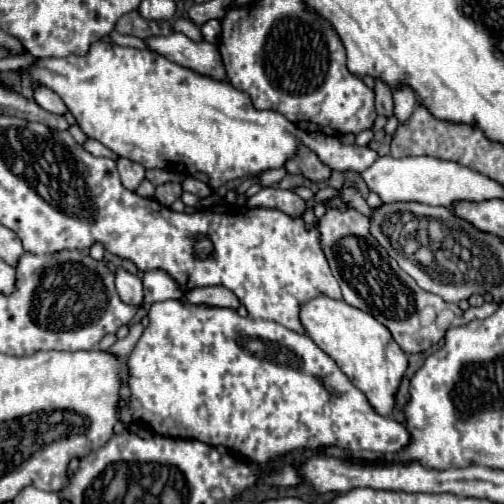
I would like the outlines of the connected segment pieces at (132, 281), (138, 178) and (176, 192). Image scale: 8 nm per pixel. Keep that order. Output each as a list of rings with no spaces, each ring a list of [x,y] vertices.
[[[123,267],[115,271],[115,287],[121,301],[129,305],[141,305],[143,301],[143,283],[137,275],[125,271]]]
[[[125,157],[117,159],[117,169],[119,169],[119,175],[121,175],[123,187],[129,189],[129,191],[135,191],[139,187],[139,183],[145,179],[145,169],[139,163],[133,163]]]
[[[165,183],[165,185],[159,185],[155,191],[155,199],[167,207],[179,197],[181,197],[181,185],[179,183]]]

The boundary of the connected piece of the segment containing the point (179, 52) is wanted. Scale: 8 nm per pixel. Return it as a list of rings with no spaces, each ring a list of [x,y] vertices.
[[[175,31],[167,37],[161,37],[161,35],[147,37],[147,39],[143,39],[143,43],[147,45],[147,49],[167,57],[169,61],[173,61],[177,65],[183,65],[197,73],[209,75],[213,79],[221,79],[221,81],[227,79],[217,47],[207,41],[195,43],[189,37],[185,37],[183,33]]]

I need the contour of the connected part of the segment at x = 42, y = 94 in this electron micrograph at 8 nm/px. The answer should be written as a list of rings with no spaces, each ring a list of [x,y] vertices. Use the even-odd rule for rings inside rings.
[[[39,85],[39,87],[33,91],[33,97],[35,97],[35,101],[37,101],[43,109],[47,109],[47,111],[51,111],[51,113],[63,115],[63,113],[67,111],[67,107],[65,107],[65,103],[61,101],[61,97],[59,97],[57,93],[53,93],[51,89],[43,87],[43,85]]]

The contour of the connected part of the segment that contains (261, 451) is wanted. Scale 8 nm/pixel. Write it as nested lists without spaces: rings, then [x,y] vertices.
[[[167,299],[153,303],[149,313],[149,325],[145,327],[141,339],[135,343],[133,351],[127,355],[127,371],[129,371],[129,389],[131,389],[131,401],[119,399],[119,421],[123,427],[129,427],[133,423],[147,425],[149,431],[165,437],[181,437],[181,439],[197,439],[207,445],[225,445],[237,455],[243,455],[245,459],[251,459],[259,465],[267,463],[269,459],[279,459],[297,451],[317,451],[321,447],[339,447],[343,451],[351,451],[355,455],[385,455],[385,453],[397,453],[409,443],[407,429],[387,417],[381,417],[365,399],[365,395],[347,379],[347,375],[337,367],[337,363],[325,355],[307,335],[295,333],[275,321],[255,321],[251,317],[241,317],[235,309],[227,307],[209,307],[209,305],[193,305],[185,303],[181,299]]]

